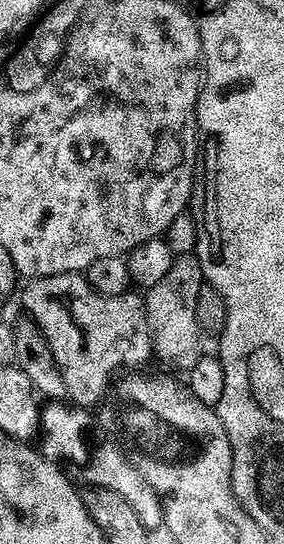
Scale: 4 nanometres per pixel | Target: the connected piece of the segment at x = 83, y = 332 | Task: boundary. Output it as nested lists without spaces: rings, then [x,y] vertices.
[[[79,272],[37,276],[25,284],[28,285],[24,288],[23,311],[42,330],[50,346],[50,354],[54,356],[57,370],[62,376],[62,382],[66,382],[67,399],[73,405],[95,405],[105,395],[104,386],[108,382],[108,372],[114,371],[120,363],[136,364],[153,355],[152,339],[148,337],[148,324],[144,318],[144,302],[135,291],[129,290],[122,296],[103,296],[90,287],[87,275]]]

